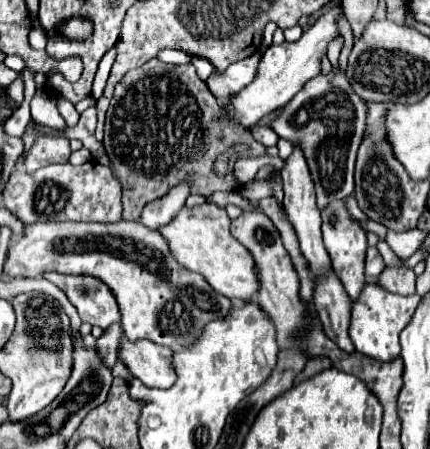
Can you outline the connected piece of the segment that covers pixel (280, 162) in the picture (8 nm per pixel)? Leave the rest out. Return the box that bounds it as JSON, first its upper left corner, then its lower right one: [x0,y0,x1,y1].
[235,156,285,185]

